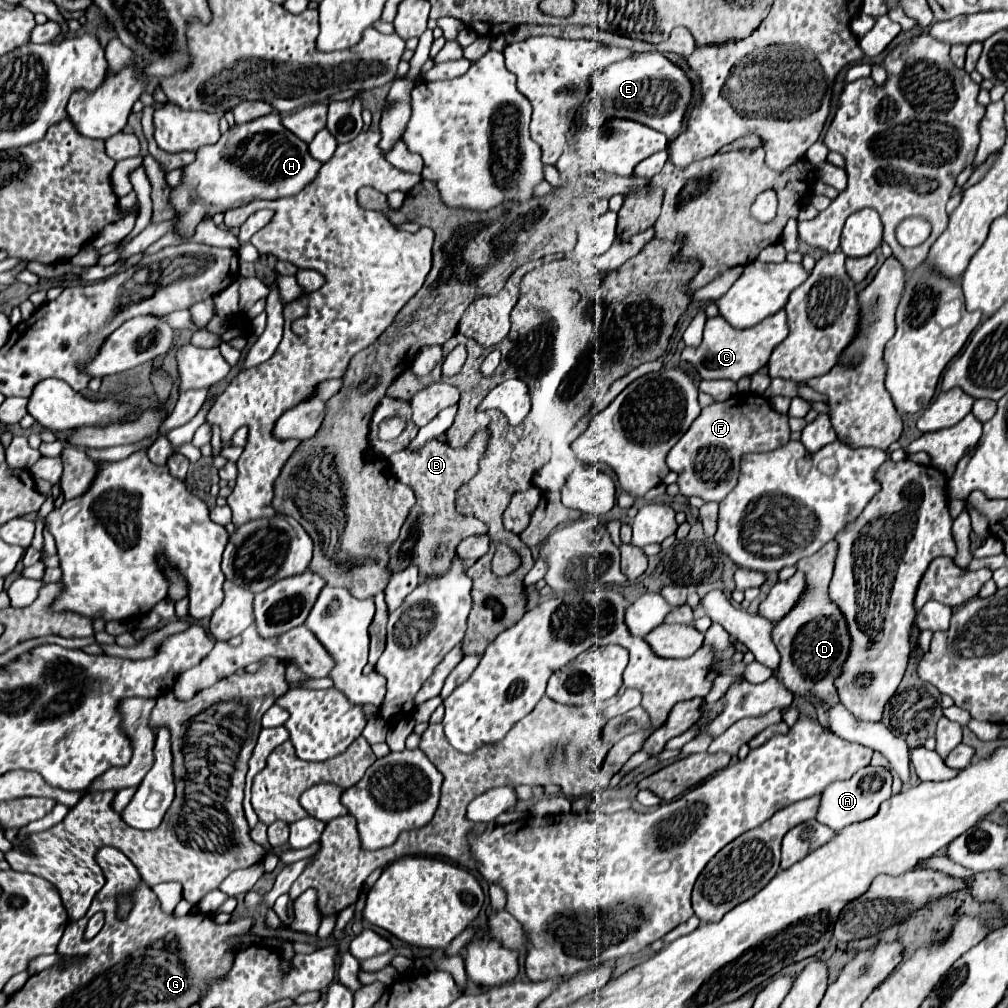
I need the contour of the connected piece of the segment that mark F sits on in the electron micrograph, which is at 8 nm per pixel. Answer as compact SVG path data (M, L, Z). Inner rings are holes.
M756 393L736 395L726 401L714 401L694 419L684 437L668 453L668 467L676 471L680 493L698 495L704 501L722 501L736 485L740 455L764 453L782 447L790 439L788 415L778 413L766 397Z

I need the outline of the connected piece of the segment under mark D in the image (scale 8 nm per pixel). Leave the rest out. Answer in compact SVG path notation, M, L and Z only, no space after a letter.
M832 539L814 555L800 559L796 563L796 569L806 575L804 595L800 595L798 605L794 605L788 615L784 615L778 623L774 623L772 629L772 639L780 653L780 663L772 671L772 675L794 697L802 697L806 701L818 699L824 709L830 709L840 703L834 683L842 673L846 655L850 653L850 631L846 627L846 617L828 595L836 553L838 553L838 541Z

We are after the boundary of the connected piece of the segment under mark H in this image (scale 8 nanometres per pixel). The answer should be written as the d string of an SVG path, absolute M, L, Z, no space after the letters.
M272 111L264 117L258 117L250 123L244 125L232 125L214 145L206 145L200 147L196 153L194 163L190 163L184 169L184 179L182 183L172 191L172 203L176 209L176 215L180 217L180 225L178 231L184 235L192 235L194 227L202 221L204 215L214 215L218 211L228 211L232 207L240 207L246 205L254 199L280 199L280 197L292 197L296 193L300 193L306 185L310 185L318 171L320 171L322 163L318 163L310 151L308 145L298 139L292 131L286 131L286 127L282 127L280 121L280 113Z

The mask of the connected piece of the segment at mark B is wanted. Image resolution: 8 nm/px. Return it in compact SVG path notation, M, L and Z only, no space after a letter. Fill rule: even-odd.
M384 397L380 401L380 405L376 407L372 423L370 423L370 445L376 451L376 455L388 457L392 475L400 483L410 485L418 499L400 531L400 537L390 545L388 571L390 573L404 571L404 567L416 565L420 569L420 577L428 579L430 575L442 575L442 571L450 569L452 555L462 539L466 539L470 535L486 533L486 525L480 523L476 517L466 517L456 511L454 493L458 491L458 487L466 485L478 473L478 463L480 463L482 455L486 455L490 433L488 433L488 429L480 429L470 439L470 443L466 443L464 447L458 447L458 449L434 439L434 441L428 441L418 453L408 453L408 451L396 453L398 449L406 447L416 437L416 433L418 433L418 427L412 423L410 405L402 403L398 399L392 399L392 397ZM388 417L402 417L406 421L406 429L392 441L380 441L378 425L382 419L388 419Z

